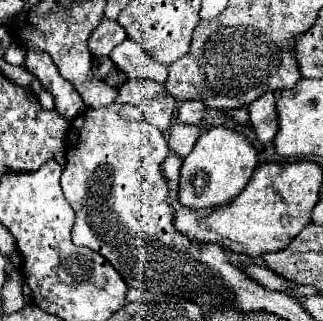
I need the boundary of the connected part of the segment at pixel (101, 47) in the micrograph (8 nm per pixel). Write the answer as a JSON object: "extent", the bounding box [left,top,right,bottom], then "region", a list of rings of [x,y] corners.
{"extent":[88,19,126,57],"region":[[[102,19],[102,23],[92,31],[88,39],[88,47],[94,57],[104,57],[110,55],[110,51],[124,41],[126,33],[118,21]]]}

